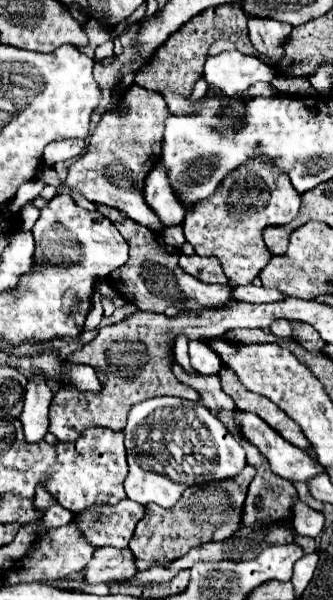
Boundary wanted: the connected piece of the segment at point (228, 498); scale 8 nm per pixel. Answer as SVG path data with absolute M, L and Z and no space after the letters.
M246 466L236 478L186 488L178 504L170 510L148 504L146 514L138 522L134 538L130 542L130 550L134 552L138 570L146 570L152 564L168 564L200 544L230 538L240 528L246 488L254 476L256 470L252 466Z

